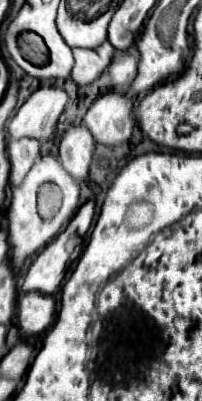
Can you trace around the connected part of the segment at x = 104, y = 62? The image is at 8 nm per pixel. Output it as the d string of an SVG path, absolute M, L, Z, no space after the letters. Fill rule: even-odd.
M109 43L101 45L99 49L73 49L75 67L73 67L71 79L79 87L91 85L111 65L113 53L115 53L115 49Z

